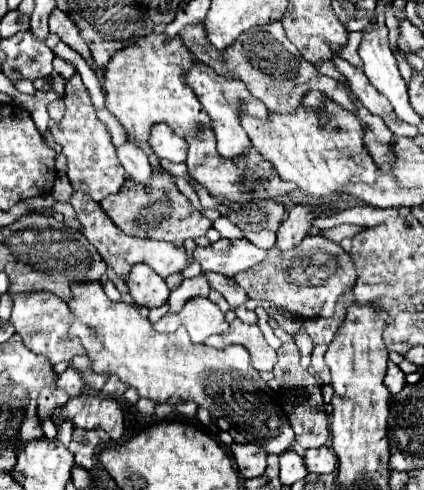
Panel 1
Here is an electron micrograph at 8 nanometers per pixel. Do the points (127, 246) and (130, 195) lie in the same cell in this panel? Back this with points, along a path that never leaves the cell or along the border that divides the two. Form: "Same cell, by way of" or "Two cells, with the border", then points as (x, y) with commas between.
Two cells, with the border (99, 202), (102, 211), (126, 235), (142, 239), (167, 241), (178, 247), (184, 246)

